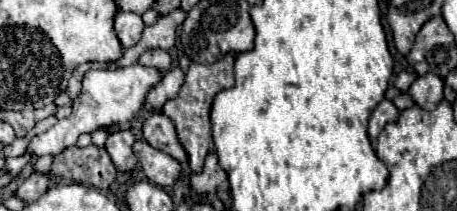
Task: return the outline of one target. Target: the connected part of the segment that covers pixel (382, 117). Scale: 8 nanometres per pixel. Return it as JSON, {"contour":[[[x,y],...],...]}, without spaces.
{"contour":[[[383,99],[383,101],[373,109],[373,113],[371,113],[371,117],[369,117],[369,137],[371,137],[371,139],[377,139],[377,135],[381,133],[381,129],[383,129],[387,123],[397,121],[397,117],[399,117],[399,109],[397,109],[391,101]]]}

